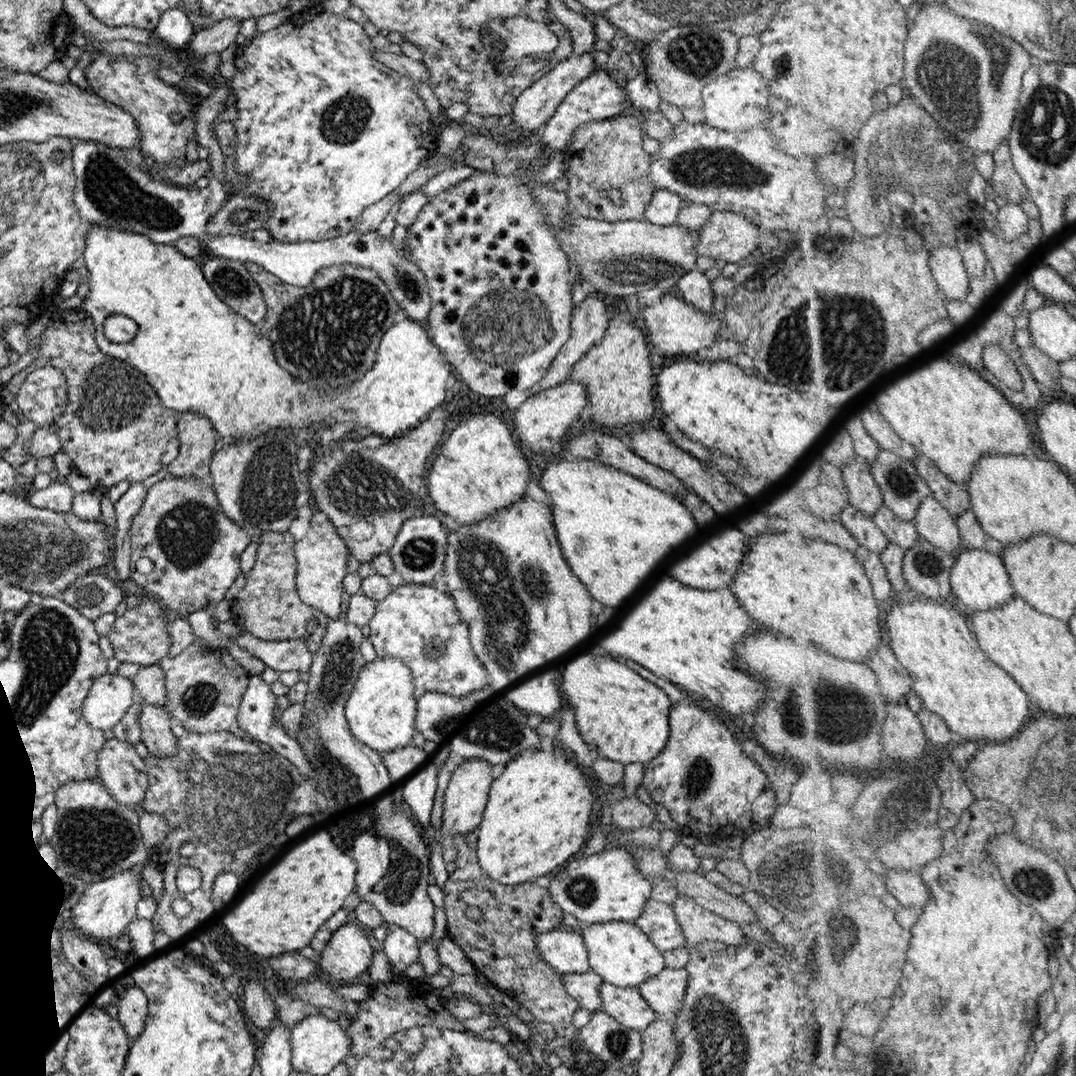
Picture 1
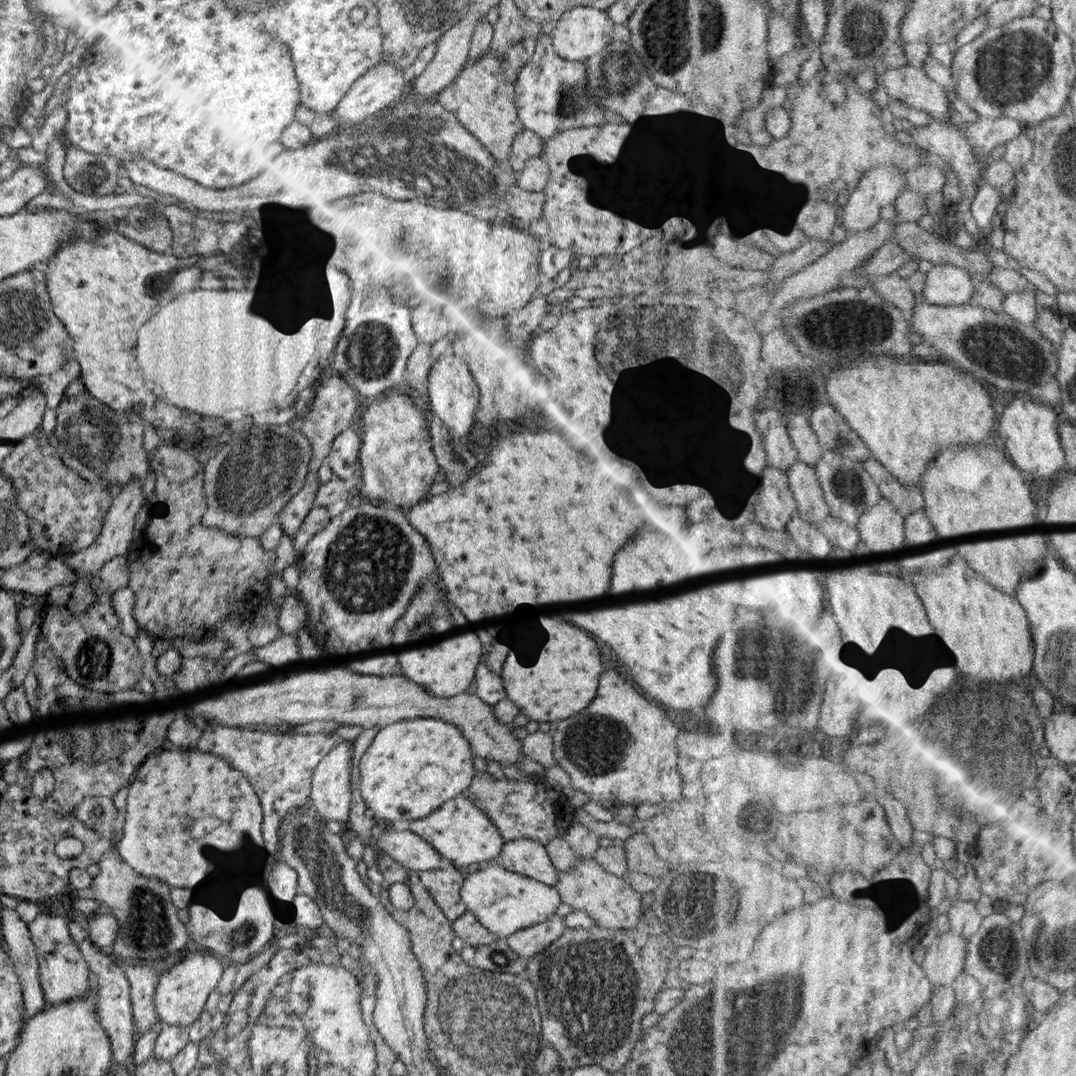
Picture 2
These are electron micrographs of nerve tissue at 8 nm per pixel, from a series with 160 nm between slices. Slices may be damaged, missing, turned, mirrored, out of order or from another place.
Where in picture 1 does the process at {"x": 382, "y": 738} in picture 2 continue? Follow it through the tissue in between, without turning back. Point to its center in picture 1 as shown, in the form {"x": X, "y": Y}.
{"x": 537, "y": 817}

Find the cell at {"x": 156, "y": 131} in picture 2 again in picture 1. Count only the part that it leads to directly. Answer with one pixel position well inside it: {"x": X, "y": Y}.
{"x": 323, "y": 130}

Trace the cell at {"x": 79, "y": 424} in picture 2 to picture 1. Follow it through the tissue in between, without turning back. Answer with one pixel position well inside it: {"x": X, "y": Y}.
{"x": 196, "y": 438}

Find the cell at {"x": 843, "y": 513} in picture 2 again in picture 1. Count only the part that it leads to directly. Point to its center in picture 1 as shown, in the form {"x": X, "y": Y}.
{"x": 904, "y": 488}

